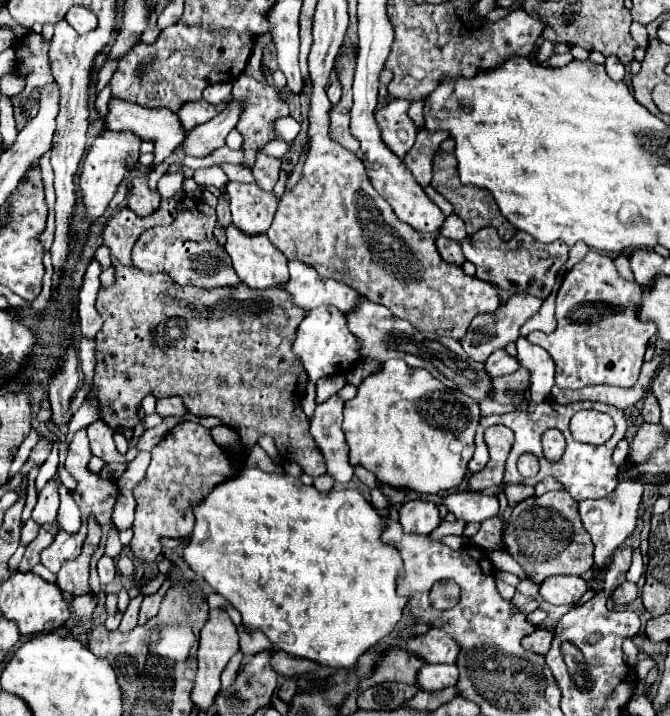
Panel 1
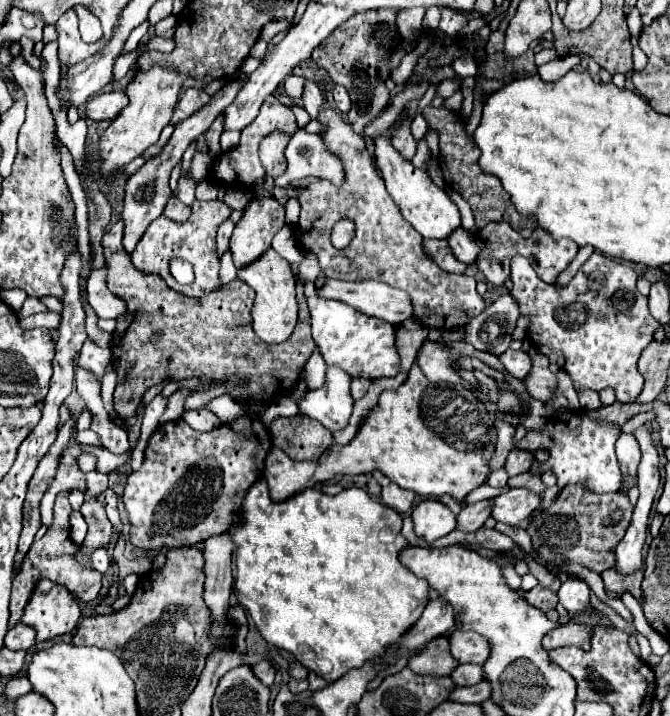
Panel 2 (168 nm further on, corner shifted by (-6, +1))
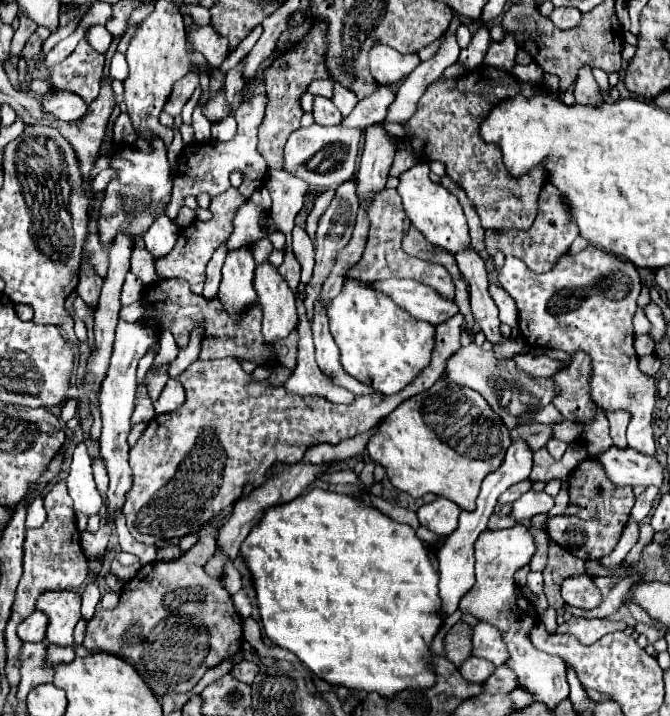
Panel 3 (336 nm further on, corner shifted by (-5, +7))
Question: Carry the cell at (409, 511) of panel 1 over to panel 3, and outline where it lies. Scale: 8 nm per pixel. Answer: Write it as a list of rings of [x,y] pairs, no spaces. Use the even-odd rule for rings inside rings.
[[[442,497],[418,509],[420,525],[440,537],[448,537],[456,529],[458,515],[460,515],[460,507],[454,505],[450,499],[442,499]]]

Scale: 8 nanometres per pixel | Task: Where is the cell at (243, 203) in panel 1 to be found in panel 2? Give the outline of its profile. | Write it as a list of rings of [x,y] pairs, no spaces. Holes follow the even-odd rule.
[[[257,197],[235,225],[231,235],[231,255],[237,269],[253,263],[271,247],[271,239],[285,225],[285,209],[275,199]]]

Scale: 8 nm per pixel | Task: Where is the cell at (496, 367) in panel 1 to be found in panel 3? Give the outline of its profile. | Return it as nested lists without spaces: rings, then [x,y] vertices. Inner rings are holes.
[[[522,353],[522,357],[514,357],[514,363],[518,365],[518,369],[534,377],[552,377],[558,369],[562,369],[562,365],[548,355],[534,353]]]

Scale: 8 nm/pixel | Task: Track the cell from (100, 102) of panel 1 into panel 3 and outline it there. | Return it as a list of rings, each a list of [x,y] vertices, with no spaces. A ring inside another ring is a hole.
[[[190,25],[188,29],[188,41],[194,51],[200,51],[206,61],[210,61],[212,67],[218,67],[229,55],[228,41],[224,37],[218,37],[210,25]]]

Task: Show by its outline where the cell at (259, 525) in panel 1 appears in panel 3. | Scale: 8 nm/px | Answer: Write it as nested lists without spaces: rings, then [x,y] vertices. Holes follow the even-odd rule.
[[[312,489],[306,495],[296,497],[294,501],[278,507],[270,507],[264,511],[262,519],[252,527],[250,535],[240,547],[240,557],[244,559],[250,575],[252,575],[252,585],[256,591],[256,603],[260,609],[260,619],[266,631],[266,637],[288,651],[292,651],[310,671],[332,683],[332,685],[346,685],[348,689],[354,691],[376,691],[382,697],[392,697],[394,693],[408,689],[408,687],[430,687],[434,685],[434,671],[430,669],[430,643],[434,635],[438,633],[442,625],[442,617],[438,615],[440,607],[440,597],[438,597],[438,573],[432,567],[432,561],[428,553],[424,553],[424,543],[416,537],[416,531],[410,525],[402,525],[392,521],[388,515],[382,511],[374,509],[372,505],[366,505],[364,501],[358,501],[354,495],[342,495],[334,493],[328,489]]]

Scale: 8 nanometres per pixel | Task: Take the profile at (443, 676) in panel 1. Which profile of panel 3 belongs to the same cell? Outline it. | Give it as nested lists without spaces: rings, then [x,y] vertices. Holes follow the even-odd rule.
[[[468,657],[462,665],[460,665],[460,673],[462,677],[466,677],[466,681],[470,683],[482,683],[484,679],[488,679],[494,671],[494,663],[486,661],[486,659],[478,659],[478,657]]]

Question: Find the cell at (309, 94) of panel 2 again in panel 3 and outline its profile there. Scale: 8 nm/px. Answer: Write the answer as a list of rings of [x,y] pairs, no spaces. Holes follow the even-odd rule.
[[[322,95],[314,97],[312,113],[314,113],[316,123],[320,123],[320,125],[340,125],[340,121],[342,121],[342,115],[338,113],[336,105],[328,97],[322,97]]]

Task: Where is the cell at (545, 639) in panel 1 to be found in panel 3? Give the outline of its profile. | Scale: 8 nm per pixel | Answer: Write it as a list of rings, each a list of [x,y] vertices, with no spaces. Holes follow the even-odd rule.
[[[572,617],[570,621],[558,625],[556,633],[568,633],[568,635],[574,635],[580,643],[592,645],[602,635],[612,633],[612,631],[622,631],[624,627],[626,627],[626,623],[616,621],[616,619],[578,619],[578,617]]]

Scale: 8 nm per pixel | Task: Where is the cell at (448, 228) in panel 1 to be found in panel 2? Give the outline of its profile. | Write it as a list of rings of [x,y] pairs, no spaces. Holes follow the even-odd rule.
[[[459,227],[459,231],[455,231],[455,235],[451,235],[449,247],[451,247],[455,259],[463,261],[465,265],[475,263],[475,259],[479,255],[479,247],[475,243],[475,237],[471,233],[467,233],[463,227]]]

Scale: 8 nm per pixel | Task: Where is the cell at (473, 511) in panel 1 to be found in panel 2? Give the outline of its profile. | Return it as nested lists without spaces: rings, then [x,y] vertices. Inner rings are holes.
[[[509,489],[495,497],[493,517],[507,525],[521,525],[541,505],[541,497],[527,489]]]

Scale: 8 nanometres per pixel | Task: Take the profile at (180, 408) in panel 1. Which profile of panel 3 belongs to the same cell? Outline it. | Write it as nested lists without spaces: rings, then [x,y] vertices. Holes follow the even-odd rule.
[[[158,373],[156,377],[152,377],[152,379],[148,381],[148,393],[150,393],[150,399],[152,399],[152,401],[156,401],[156,399],[160,397],[166,381],[168,381],[168,375],[166,375],[166,373]]]

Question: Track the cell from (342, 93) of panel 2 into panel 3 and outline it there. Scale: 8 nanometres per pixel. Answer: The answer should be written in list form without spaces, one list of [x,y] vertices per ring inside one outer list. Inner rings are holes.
[[[334,83],[334,97],[332,97],[332,103],[340,109],[342,115],[350,115],[352,109],[354,109],[354,105],[358,103],[358,99],[356,99],[356,95],[354,95],[350,89],[342,87],[340,83]]]

